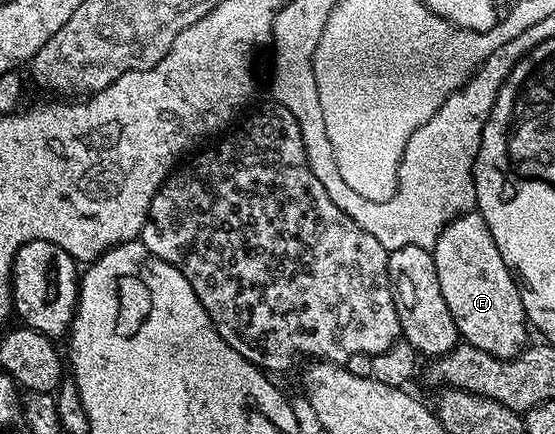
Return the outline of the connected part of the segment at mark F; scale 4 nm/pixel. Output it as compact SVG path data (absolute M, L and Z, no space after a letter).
M473 209L447 223L431 252L434 269L438 269L438 285L442 285L442 297L446 297L446 309L450 309L450 317L454 317L461 340L499 359L516 358L529 342L528 315L522 305L520 286L506 261L502 261L502 253L498 253L498 245L494 245L494 237L480 212Z

